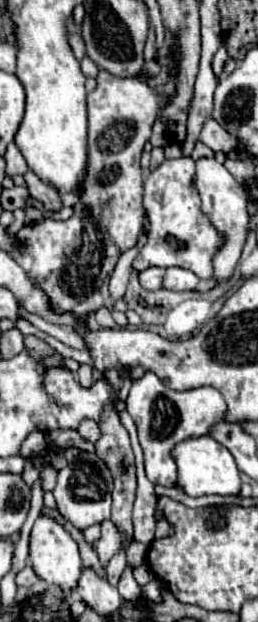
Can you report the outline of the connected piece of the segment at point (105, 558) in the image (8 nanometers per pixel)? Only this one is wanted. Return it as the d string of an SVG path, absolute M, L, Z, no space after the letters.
M107 519L107 521L101 521L101 537L93 545L99 553L99 559L103 563L109 563L109 559L115 553L119 553L121 549L129 549L131 543L133 543L133 537L123 533L111 519Z

